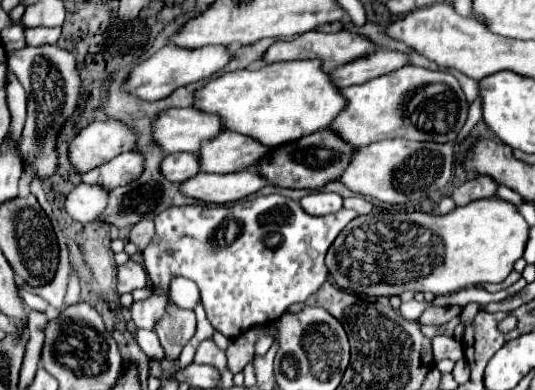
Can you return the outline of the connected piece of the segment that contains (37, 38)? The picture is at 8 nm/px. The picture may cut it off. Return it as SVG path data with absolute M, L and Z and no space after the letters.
M37 27L37 29L27 29L27 31L25 31L27 45L45 45L45 43L55 43L59 37L61 37L61 29L57 29L57 27L53 27L53 29Z

